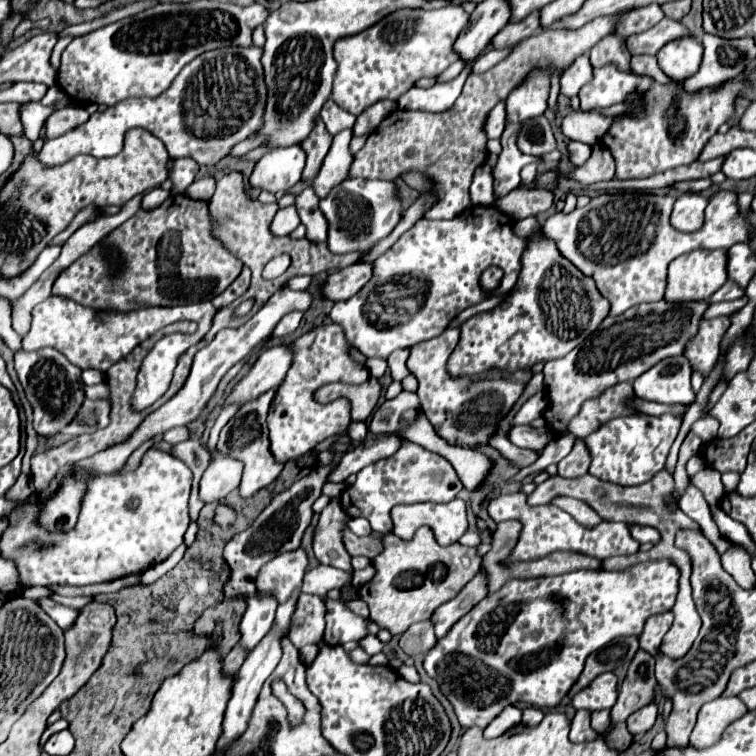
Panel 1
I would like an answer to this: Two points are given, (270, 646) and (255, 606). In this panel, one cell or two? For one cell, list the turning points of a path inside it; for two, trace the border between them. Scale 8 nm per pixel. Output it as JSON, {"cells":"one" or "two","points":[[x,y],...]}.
{"cells":"two","points":[[249,653],[253,651],[254,646],[258,642],[264,639],[264,636],[267,636],[270,628],[273,627],[279,603]]}

